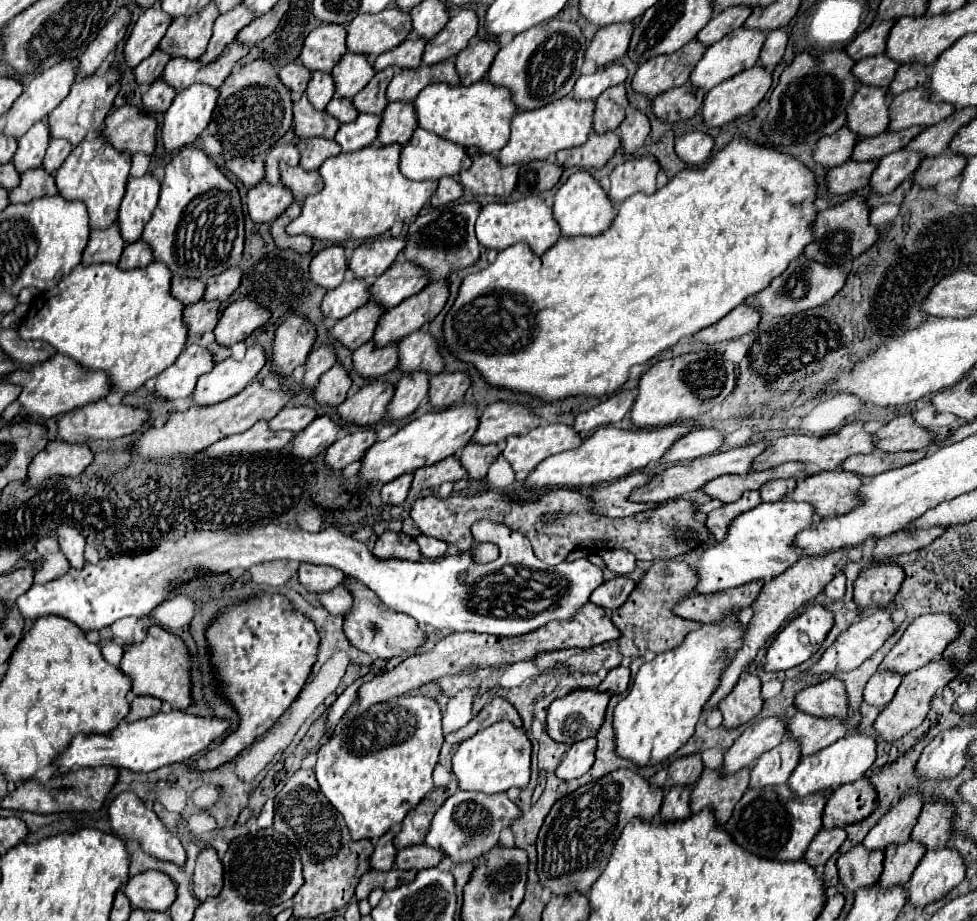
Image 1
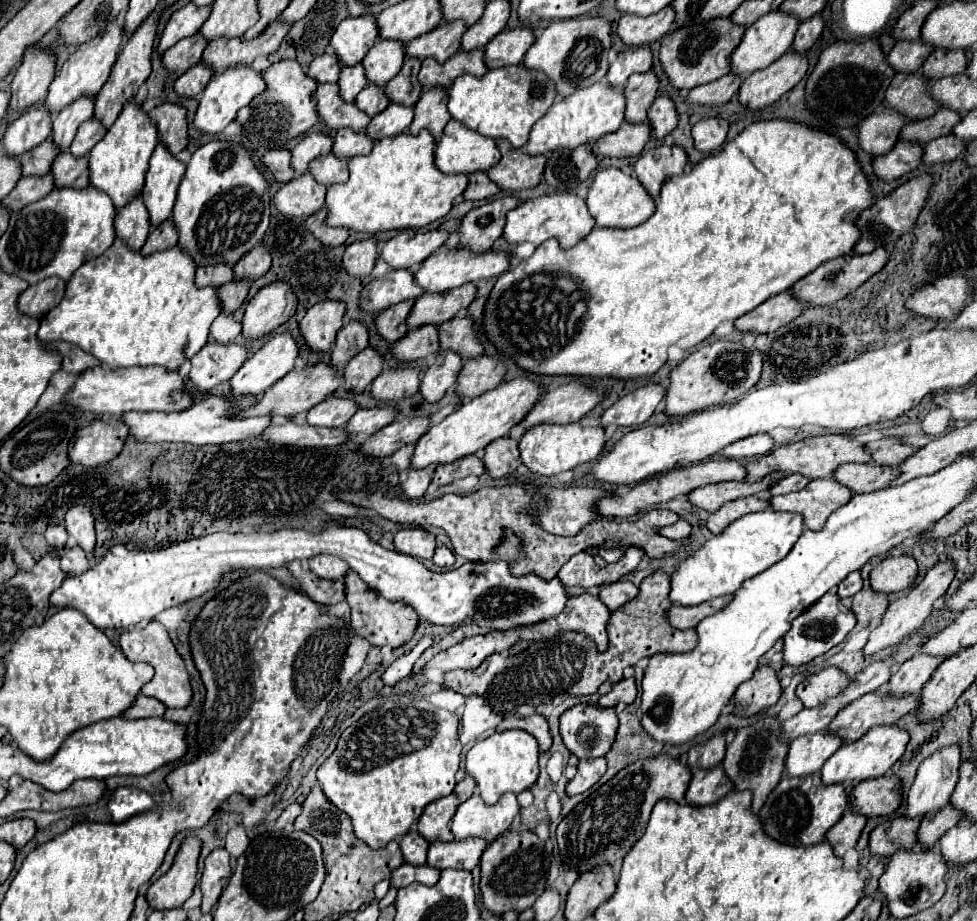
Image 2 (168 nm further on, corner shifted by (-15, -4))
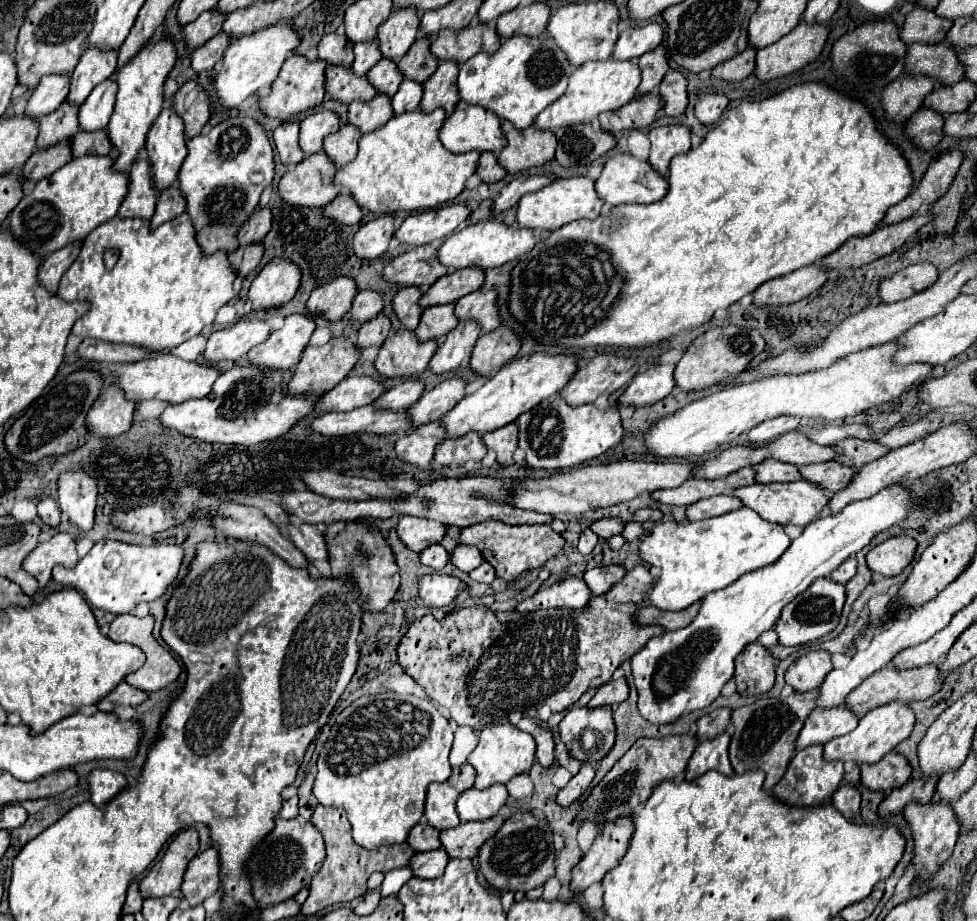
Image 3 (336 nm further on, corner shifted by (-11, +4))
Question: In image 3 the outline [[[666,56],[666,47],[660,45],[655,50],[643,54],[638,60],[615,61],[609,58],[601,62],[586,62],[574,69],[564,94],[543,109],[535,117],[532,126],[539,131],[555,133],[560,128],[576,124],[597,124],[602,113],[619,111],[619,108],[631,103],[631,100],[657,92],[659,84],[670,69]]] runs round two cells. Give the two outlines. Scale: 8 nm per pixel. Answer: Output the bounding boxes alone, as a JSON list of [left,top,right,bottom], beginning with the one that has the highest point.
[[635,45,670,98],[532,58,641,133]]

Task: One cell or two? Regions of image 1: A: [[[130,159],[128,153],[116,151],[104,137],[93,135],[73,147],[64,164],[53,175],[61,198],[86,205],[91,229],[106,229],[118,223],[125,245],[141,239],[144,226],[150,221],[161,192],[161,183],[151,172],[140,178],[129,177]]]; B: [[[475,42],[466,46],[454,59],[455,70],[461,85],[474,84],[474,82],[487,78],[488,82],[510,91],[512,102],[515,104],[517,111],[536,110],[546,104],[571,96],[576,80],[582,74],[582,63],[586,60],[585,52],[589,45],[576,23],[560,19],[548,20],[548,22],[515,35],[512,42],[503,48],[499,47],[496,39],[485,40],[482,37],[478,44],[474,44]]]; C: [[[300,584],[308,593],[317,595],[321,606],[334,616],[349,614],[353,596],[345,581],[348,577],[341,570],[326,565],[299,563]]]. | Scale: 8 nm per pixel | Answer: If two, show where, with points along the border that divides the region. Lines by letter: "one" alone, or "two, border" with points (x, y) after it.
A: two, border (129, 177), (118, 208), (117, 222)
B: two, border (499, 47), (487, 69), (486, 77)
C: two, border (344, 585), (337, 585), (332, 589), (316, 594)

